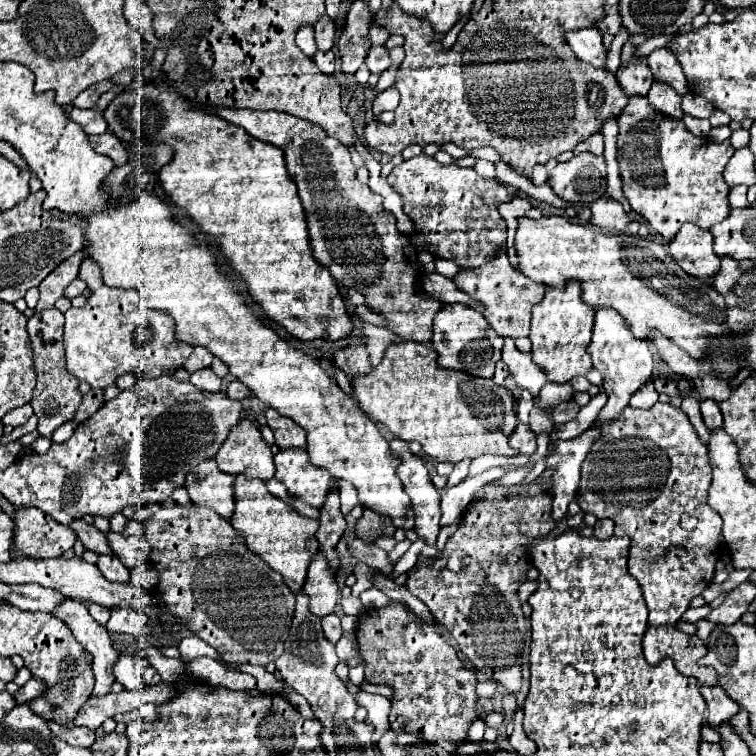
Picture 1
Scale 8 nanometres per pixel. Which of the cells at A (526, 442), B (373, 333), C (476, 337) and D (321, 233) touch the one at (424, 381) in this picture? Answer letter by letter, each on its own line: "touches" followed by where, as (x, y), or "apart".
A: touches (508, 438)
B: touches (384, 352)
C: touches (453, 369)
D: touches (416, 341)

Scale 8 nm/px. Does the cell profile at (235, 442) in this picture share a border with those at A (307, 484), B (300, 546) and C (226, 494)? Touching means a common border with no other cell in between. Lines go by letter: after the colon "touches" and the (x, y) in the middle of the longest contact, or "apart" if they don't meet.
A: touches (275, 466)
B: touches (250, 478)
C: touches (220, 468)

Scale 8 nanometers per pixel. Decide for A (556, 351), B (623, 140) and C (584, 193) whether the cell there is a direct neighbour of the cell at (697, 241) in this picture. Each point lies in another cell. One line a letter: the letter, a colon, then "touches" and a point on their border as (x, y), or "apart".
A: apart
B: touches (692, 223)
C: apart

